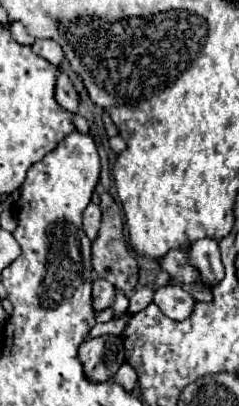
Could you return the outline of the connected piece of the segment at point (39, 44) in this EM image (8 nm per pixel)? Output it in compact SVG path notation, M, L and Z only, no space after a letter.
M35 39L35 43L31 45L31 49L41 55L43 59L47 59L51 65L59 65L63 59L63 51L61 45L53 39Z

